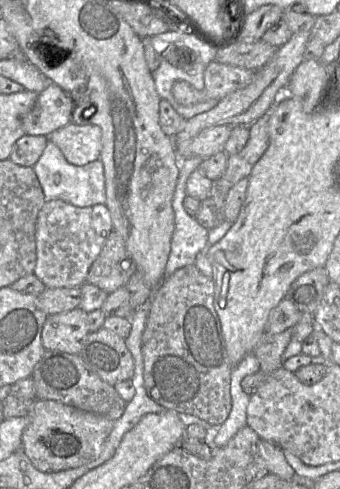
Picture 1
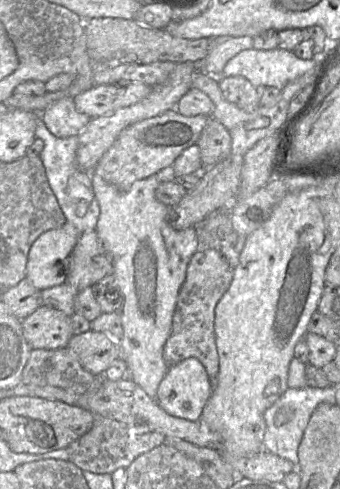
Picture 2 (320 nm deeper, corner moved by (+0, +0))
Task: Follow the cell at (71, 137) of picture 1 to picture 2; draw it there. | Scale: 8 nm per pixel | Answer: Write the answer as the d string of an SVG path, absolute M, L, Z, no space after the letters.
M65 97L45 109L40 120L57 138L78 136L90 118L76 110L73 98Z

